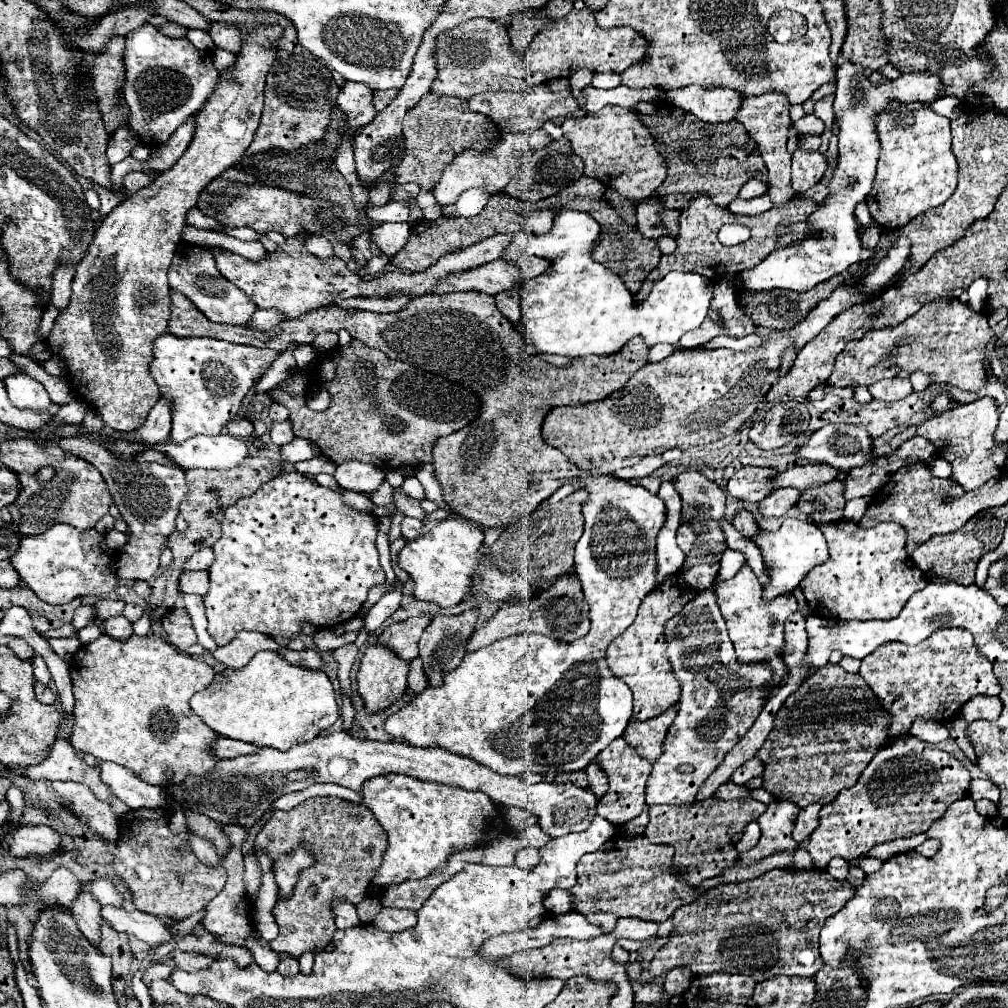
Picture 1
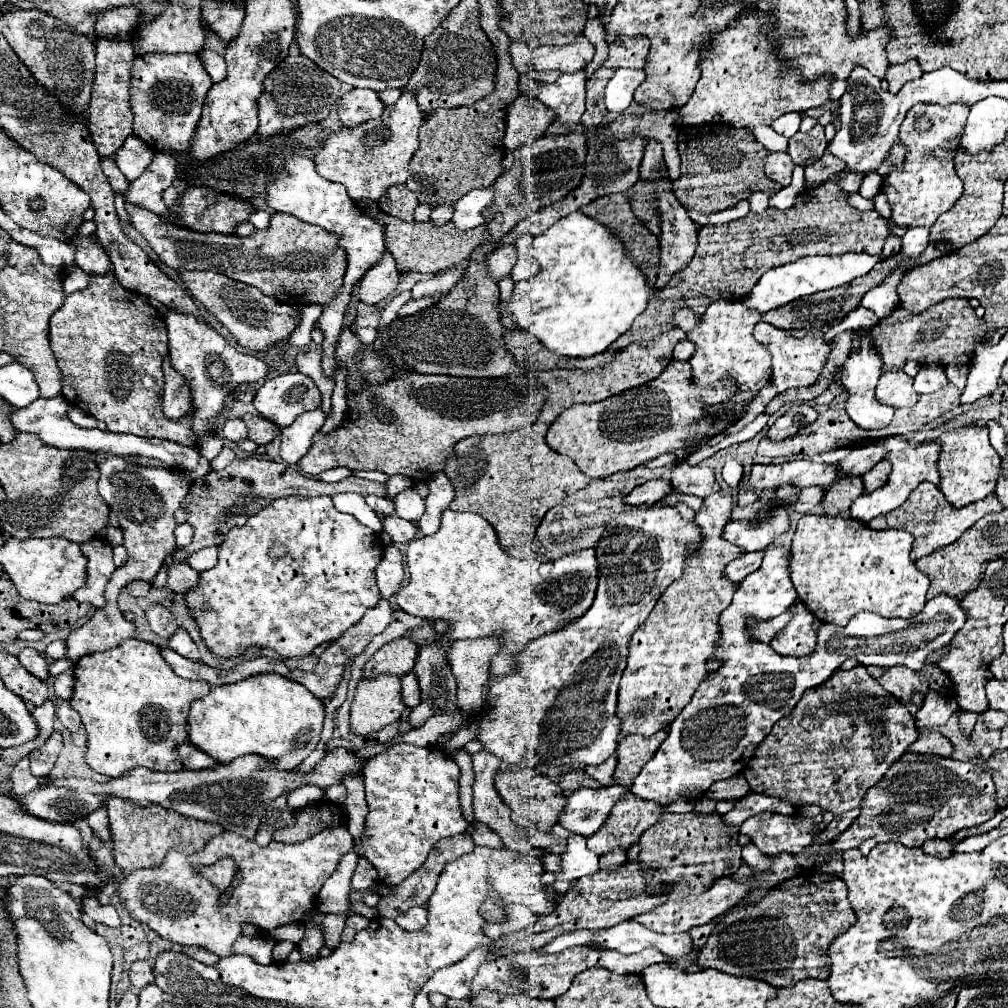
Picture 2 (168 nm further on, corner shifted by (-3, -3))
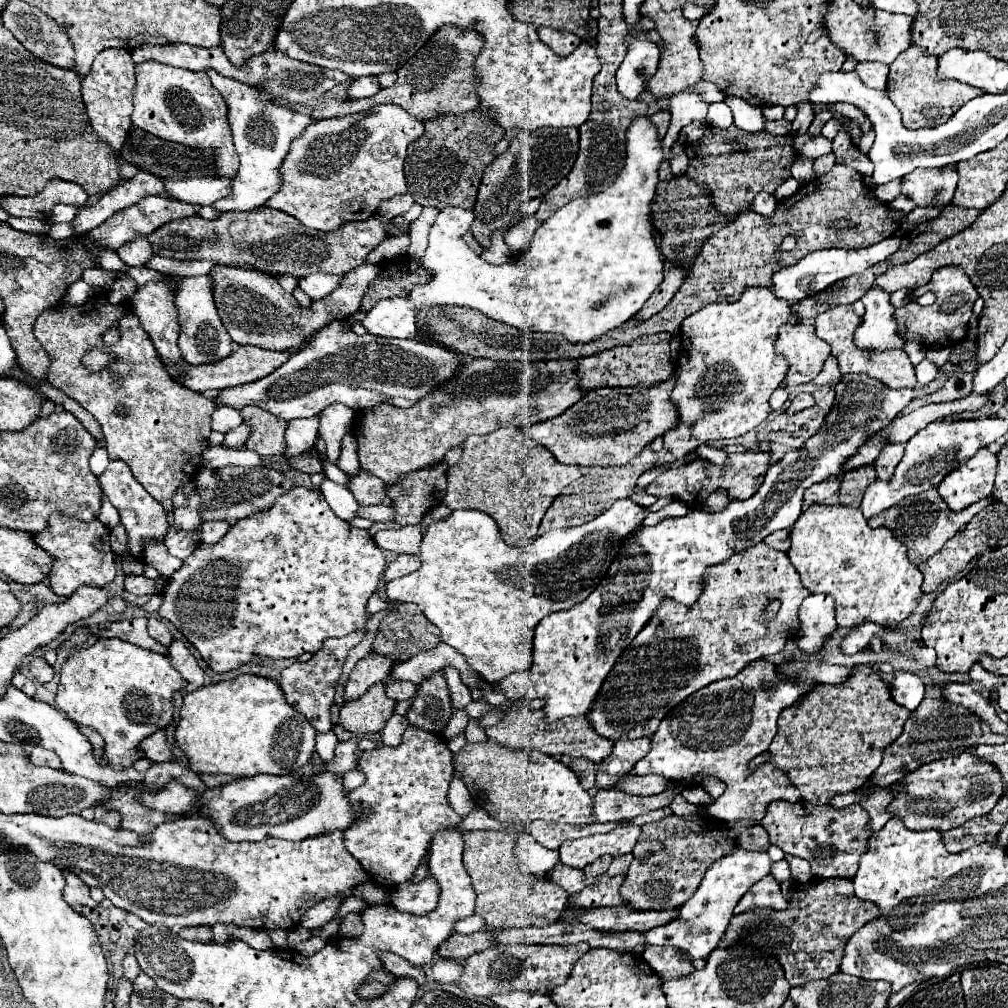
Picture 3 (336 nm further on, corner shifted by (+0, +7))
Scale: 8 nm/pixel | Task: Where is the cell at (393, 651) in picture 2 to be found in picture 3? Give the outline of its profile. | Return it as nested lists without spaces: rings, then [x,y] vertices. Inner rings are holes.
[[[370,652],[366,658],[358,660],[358,666],[354,666],[350,680],[344,688],[344,700],[356,700],[360,698],[372,684],[386,682],[386,678],[392,672],[394,662],[386,658],[384,654]]]

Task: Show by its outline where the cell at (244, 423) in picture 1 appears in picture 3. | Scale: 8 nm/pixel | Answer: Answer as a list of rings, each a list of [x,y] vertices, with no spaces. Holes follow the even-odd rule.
[[[220,406],[212,414],[212,430],[218,430],[218,432],[226,434],[226,432],[234,430],[240,424],[242,424],[240,412],[234,410],[234,408],[230,408],[230,406]]]

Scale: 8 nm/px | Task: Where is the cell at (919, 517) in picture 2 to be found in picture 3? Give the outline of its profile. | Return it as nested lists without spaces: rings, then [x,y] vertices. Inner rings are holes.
[[[930,488],[918,496],[910,496],[910,498],[904,498],[898,506],[890,506],[886,510],[882,510],[882,514],[874,516],[868,520],[870,526],[886,526],[894,532],[894,536],[904,542],[908,546],[908,558],[914,562],[914,564],[920,564],[924,562],[926,558],[930,558],[932,554],[936,554],[952,536],[956,536],[970,520],[976,512],[980,512],[982,508],[990,506],[994,502],[994,498],[984,498],[984,500],[978,500],[974,504],[970,504],[970,508],[966,510],[960,510],[960,512],[954,512],[950,508],[946,508],[946,502],[940,498],[938,490],[936,488]]]

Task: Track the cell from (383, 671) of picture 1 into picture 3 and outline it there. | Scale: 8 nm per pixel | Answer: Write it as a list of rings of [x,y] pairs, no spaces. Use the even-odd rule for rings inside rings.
[[[374,684],[366,694],[354,702],[344,702],[340,710],[340,724],[352,734],[380,732],[386,720],[394,714],[396,702],[386,698],[386,684]]]

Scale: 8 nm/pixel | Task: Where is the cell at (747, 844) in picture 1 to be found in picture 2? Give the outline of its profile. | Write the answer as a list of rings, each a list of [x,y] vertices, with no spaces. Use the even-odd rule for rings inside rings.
[[[753,844],[743,846],[743,860],[745,860],[749,866],[757,868],[757,872],[767,872],[767,870],[771,870],[771,860],[769,860],[763,852],[759,852]]]

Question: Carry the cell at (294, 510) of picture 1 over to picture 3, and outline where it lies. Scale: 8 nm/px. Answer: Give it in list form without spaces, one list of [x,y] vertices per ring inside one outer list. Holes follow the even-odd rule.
[[[292,488],[290,492],[282,494],[272,508],[268,510],[260,510],[258,514],[252,514],[248,518],[238,520],[234,526],[230,526],[230,530],[226,532],[226,536],[216,544],[216,546],[198,546],[186,560],[184,566],[168,578],[168,586],[164,588],[164,604],[158,608],[158,614],[166,620],[170,620],[200,652],[200,656],[208,662],[208,666],[216,672],[226,672],[232,670],[240,664],[246,664],[252,660],[254,654],[258,656],[270,656],[270,658],[292,658],[292,656],[300,656],[304,652],[318,652],[322,642],[326,638],[332,636],[346,636],[352,630],[360,630],[366,626],[366,602],[368,598],[376,592],[382,574],[386,568],[386,560],[382,550],[376,546],[374,538],[370,536],[368,530],[362,528],[354,528],[350,526],[346,520],[338,518],[332,508],[328,506],[328,502],[324,500],[320,490],[308,490],[308,488]]]

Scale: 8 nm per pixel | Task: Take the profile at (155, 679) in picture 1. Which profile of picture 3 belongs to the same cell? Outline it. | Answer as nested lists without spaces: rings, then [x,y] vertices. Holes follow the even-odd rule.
[[[98,638],[90,648],[74,650],[62,666],[56,706],[76,724],[86,724],[104,738],[100,762],[132,766],[142,758],[138,742],[174,722],[172,696],[182,686],[186,680],[170,666],[168,656],[120,638]]]

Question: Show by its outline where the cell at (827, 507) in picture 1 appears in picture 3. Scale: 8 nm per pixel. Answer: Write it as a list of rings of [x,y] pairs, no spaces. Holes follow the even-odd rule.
[[[872,464],[860,466],[860,468],[856,468],[856,470],[848,470],[848,472],[842,476],[840,490],[838,490],[840,504],[842,504],[842,506],[850,506],[850,508],[858,508],[864,488],[866,488],[870,482],[874,482],[874,480],[876,480],[876,472],[874,472],[874,466],[872,466]]]

